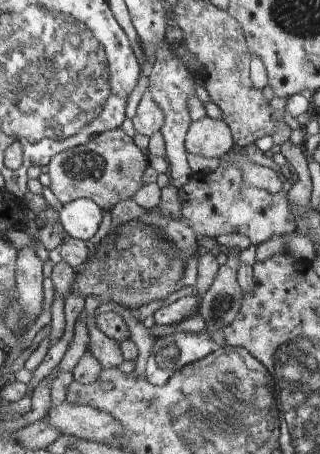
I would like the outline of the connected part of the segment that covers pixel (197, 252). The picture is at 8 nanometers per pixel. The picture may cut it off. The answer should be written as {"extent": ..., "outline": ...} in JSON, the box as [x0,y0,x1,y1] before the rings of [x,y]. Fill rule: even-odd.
{"extent":[137,151,298,264],"outline":[[[230,151],[220,159],[221,162],[215,171],[209,172],[208,175],[194,174],[190,182],[179,189],[181,218],[163,216],[156,209],[137,218],[139,222],[153,225],[164,232],[164,235],[179,249],[179,257],[185,264],[192,256],[197,258],[205,251],[197,242],[200,235],[217,239],[221,234],[239,233],[249,238],[253,246],[259,246],[267,240],[273,240],[273,236],[285,236],[298,230],[287,198],[293,180],[283,177],[283,190],[279,190],[277,194],[269,194],[267,190],[259,188],[245,188],[241,184],[241,168],[233,164],[233,152]]]}

